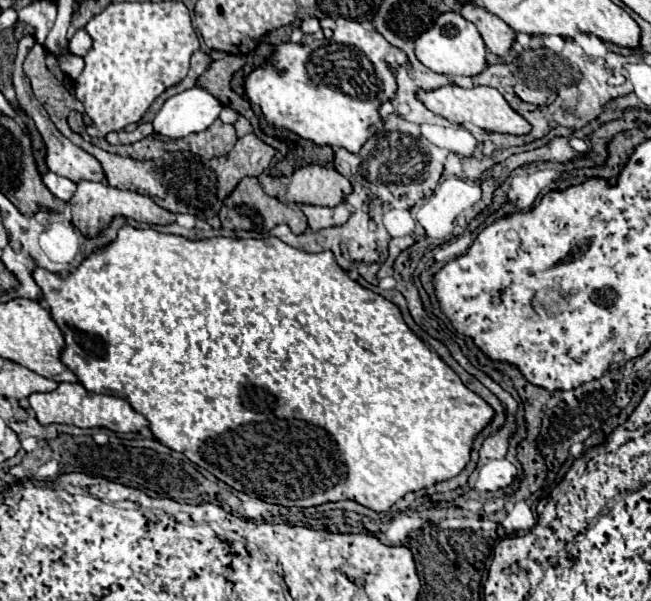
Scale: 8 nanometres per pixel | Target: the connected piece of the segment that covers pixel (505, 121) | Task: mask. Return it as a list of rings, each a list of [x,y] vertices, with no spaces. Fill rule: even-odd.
[[[444,85],[438,89],[418,89],[416,97],[436,115],[442,115],[444,119],[452,121],[452,123],[472,123],[484,131],[500,131],[500,133],[512,133],[512,135],[522,135],[522,133],[530,133],[530,125],[524,121],[524,117],[520,117],[508,103],[506,99],[492,87],[482,87],[482,85],[474,85],[470,89],[458,87],[458,85]]]

